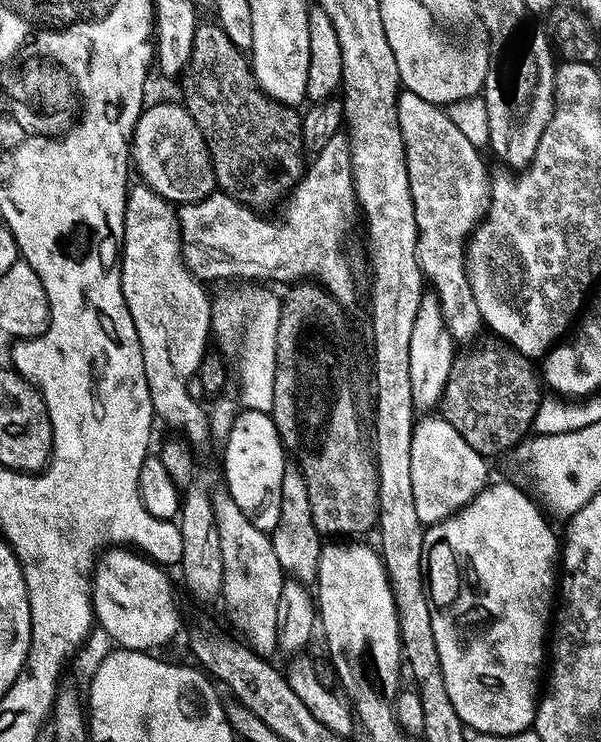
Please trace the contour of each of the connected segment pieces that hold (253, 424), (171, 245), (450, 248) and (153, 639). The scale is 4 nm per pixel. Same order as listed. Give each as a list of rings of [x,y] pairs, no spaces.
[[[249,409],[239,411],[222,448],[227,492],[238,502],[238,510],[242,510],[258,530],[270,534],[282,514],[282,474],[286,467],[286,449],[271,415]]]
[[[145,184],[133,185],[128,192],[128,200],[126,210],[124,211],[123,222],[123,242],[121,244],[121,263],[120,263],[120,285],[123,290],[124,304],[127,309],[130,310],[131,317],[134,320],[135,330],[138,332],[139,344],[142,346],[142,358],[144,359],[144,365],[146,366],[146,386],[150,386],[150,402],[152,403],[153,413],[157,417],[160,416],[166,423],[172,427],[179,435],[183,436],[189,444],[193,446],[199,446],[205,439],[209,439],[210,433],[208,431],[208,414],[205,405],[200,405],[194,397],[188,393],[188,379],[195,377],[199,370],[200,363],[203,362],[206,349],[209,347],[208,338],[211,337],[211,297],[207,296],[204,288],[205,285],[196,279],[196,276],[189,270],[184,264],[184,259],[181,258],[181,240],[180,240],[180,222],[179,215],[175,210],[175,207],[168,203],[168,201],[162,199],[156,192]]]
[[[403,89],[396,100],[396,121],[403,136],[404,158],[407,166],[408,181],[411,184],[412,201],[415,204],[415,222],[417,230],[416,252],[421,264],[423,277],[438,289],[436,291],[440,309],[443,310],[444,322],[455,341],[469,343],[481,329],[484,323],[478,304],[470,289],[467,271],[467,239],[477,224],[487,215],[489,198],[491,196],[490,175],[481,155],[481,149],[476,148],[470,138],[449,118],[447,111],[434,103],[426,102],[424,98],[413,91]]]
[[[112,546],[96,561],[96,571],[92,573],[92,614],[95,623],[113,640],[113,645],[129,648],[135,652],[160,650],[176,636],[180,628],[180,608],[172,601],[172,584],[161,565],[147,556],[129,550],[124,546]]]

